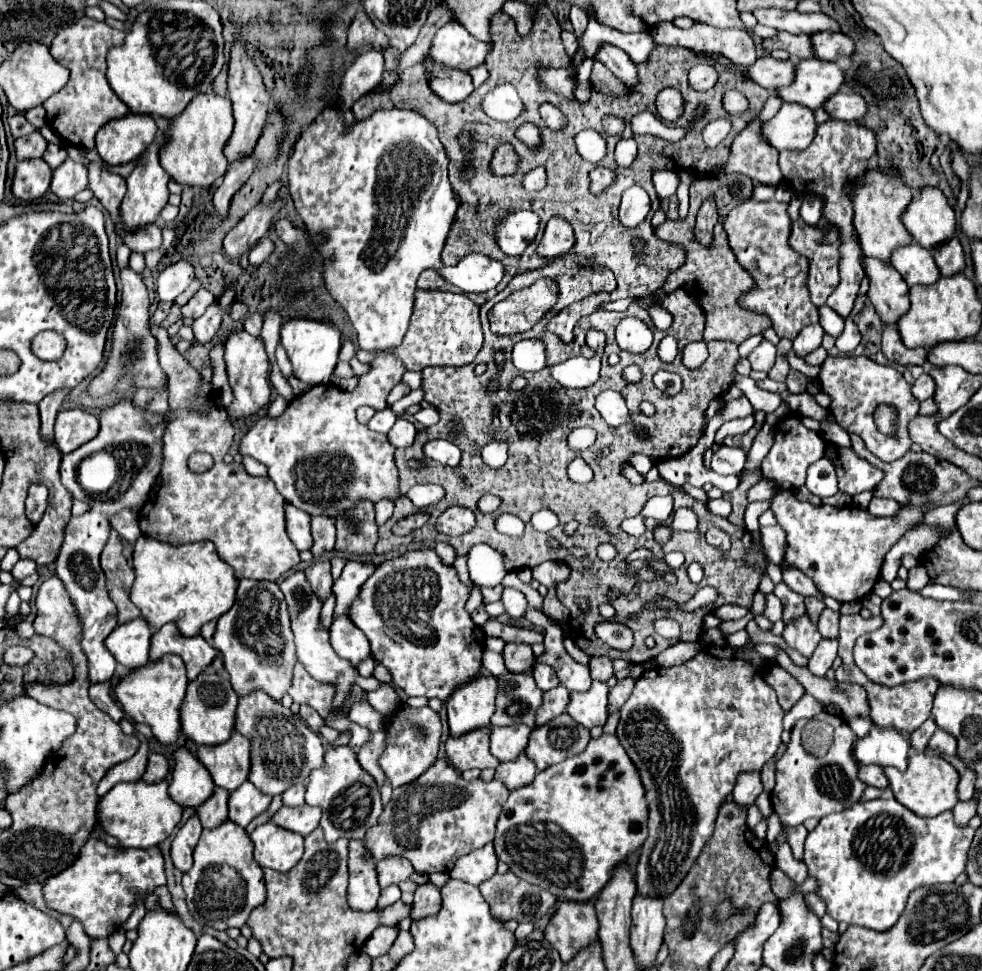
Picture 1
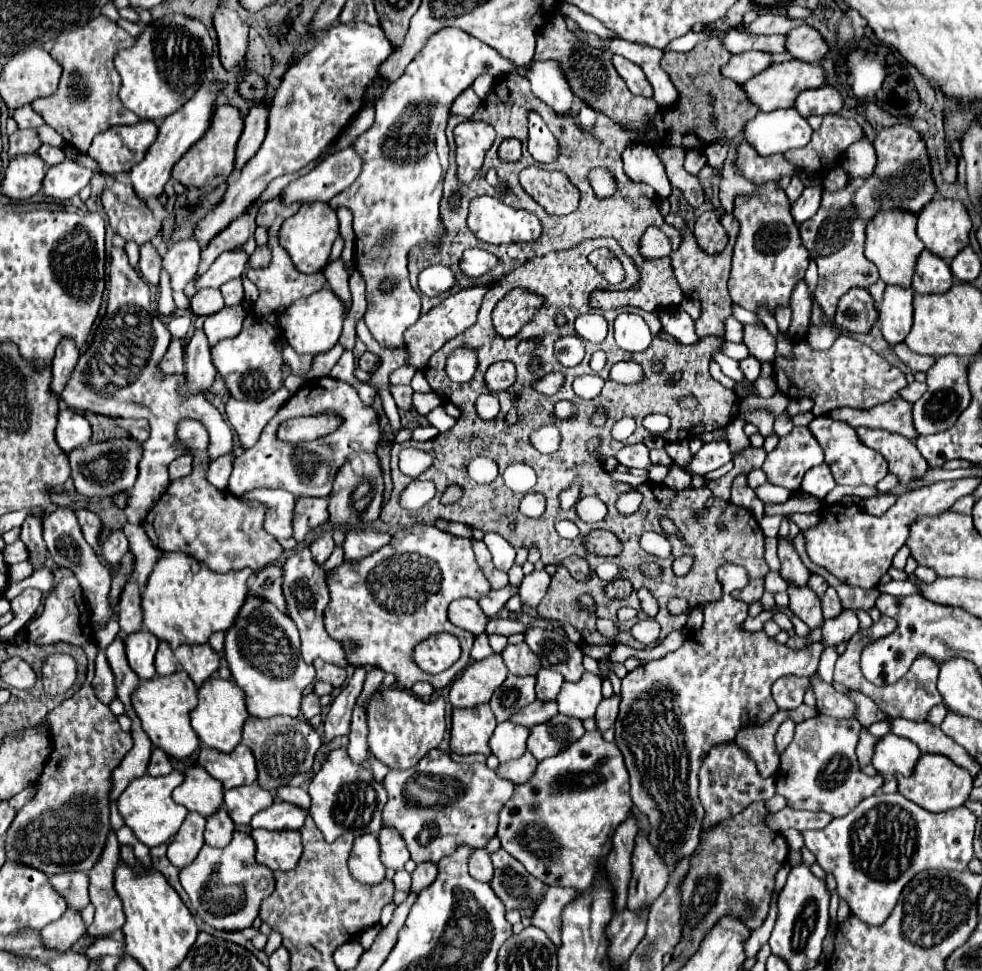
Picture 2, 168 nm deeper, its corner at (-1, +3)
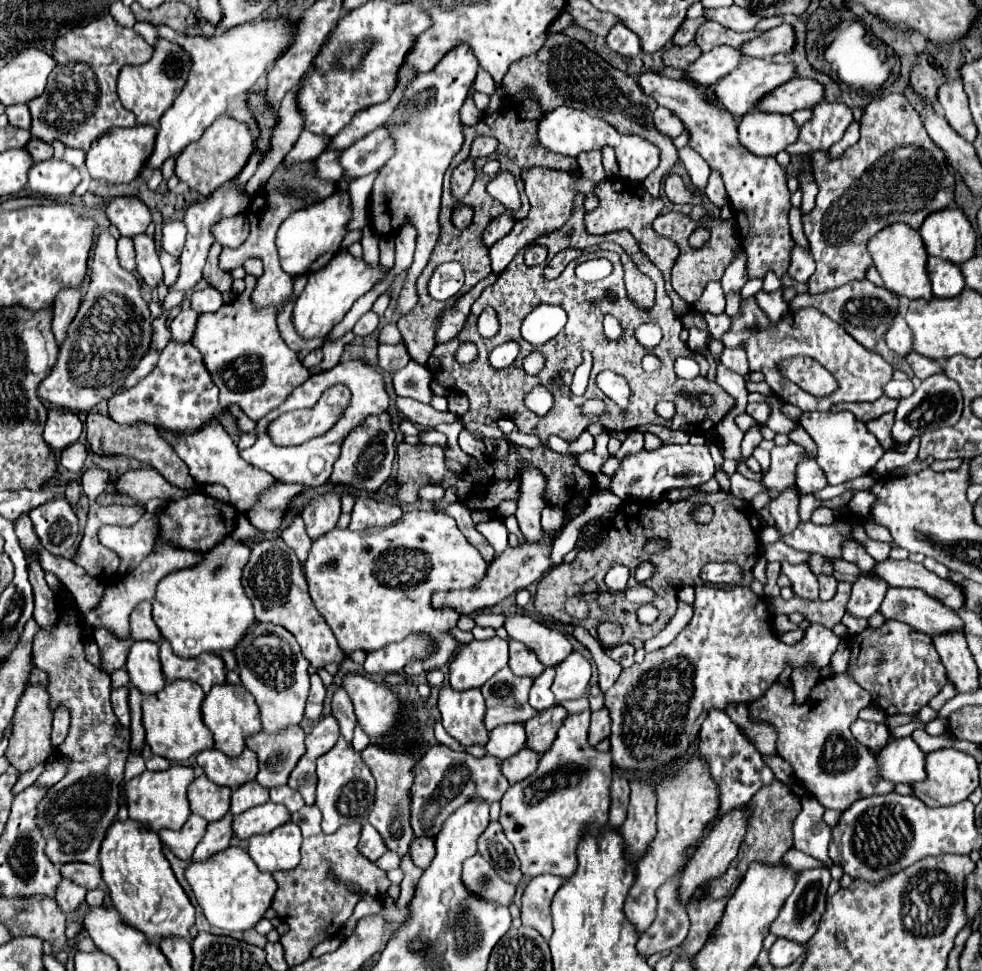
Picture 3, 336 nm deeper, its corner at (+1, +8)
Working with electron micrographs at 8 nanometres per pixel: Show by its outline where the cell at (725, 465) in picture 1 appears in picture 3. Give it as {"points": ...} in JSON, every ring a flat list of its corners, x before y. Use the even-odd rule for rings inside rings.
{"points":[[707,434,707,442,703,446,669,444,669,446,661,446,659,450,653,450,653,452,643,450,635,456,625,456,621,468,611,478,611,492,623,500,627,500,627,498,631,500,631,496,643,498,643,500,657,500,661,494,665,494,673,488,701,486,715,474,715,466,713,466,711,452,709,452,709,440,711,440,711,434]]}

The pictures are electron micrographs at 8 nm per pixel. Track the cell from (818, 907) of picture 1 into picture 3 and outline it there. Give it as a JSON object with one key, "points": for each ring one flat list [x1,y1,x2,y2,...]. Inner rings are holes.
{"points":[[809,794,803,796,801,804,803,804,803,810,793,822,793,844,797,850,809,854,811,858,831,868,833,860,827,856,831,832,829,832,829,826,821,818,825,808]]}

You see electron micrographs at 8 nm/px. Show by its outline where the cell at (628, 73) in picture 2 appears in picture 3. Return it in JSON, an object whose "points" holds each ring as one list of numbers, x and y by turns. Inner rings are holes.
{"points":[[655,72,639,74,637,84,641,86,641,90,647,96,655,98,659,106,665,106,665,108,673,110,681,118,681,122,685,124,685,130,691,134,689,146,695,148,713,170,721,172,731,208,735,212,737,230,739,230,739,238,741,238,741,248,747,254,747,276,749,276,749,280,765,278,767,272,775,272,777,278,783,278,787,274,789,266,791,266,791,248,795,246,795,242,791,238,791,230,789,230,789,210,791,210,789,196,791,196,791,192,787,190,785,170,777,164,777,160,773,156,755,156,755,154,747,152,747,148,743,148,741,142,739,142,739,132,737,132,737,124,735,124,733,116,727,110,711,106,705,100,705,90,703,88,697,88,693,84,687,84,687,82,679,82,679,80,669,80,665,76,655,74]]}

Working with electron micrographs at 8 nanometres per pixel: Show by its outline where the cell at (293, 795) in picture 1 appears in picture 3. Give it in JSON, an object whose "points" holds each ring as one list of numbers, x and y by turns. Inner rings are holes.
{"points":[[277,786,277,788,271,788,271,802,277,802,277,804,285,804,289,808,289,812,297,812,299,808,305,806,305,800,303,796,289,788,289,786]]}

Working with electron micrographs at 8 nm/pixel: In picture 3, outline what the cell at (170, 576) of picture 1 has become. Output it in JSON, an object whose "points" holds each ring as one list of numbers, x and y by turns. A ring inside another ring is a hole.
{"points":[[227,536,199,564,171,572,159,580,153,598,153,620,177,656,193,658,201,652,219,654,221,650,233,650,243,632,255,622,251,600,241,586,241,572,249,556,251,550,243,542]]}

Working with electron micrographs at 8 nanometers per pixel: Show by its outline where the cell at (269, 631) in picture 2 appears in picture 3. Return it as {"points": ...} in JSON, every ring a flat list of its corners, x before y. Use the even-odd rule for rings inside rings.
{"points":[[255,622,237,642,233,654,237,658,241,684,253,694,259,706,263,730,279,732,289,724,299,724,309,692,309,660,303,658,295,636,279,624]]}

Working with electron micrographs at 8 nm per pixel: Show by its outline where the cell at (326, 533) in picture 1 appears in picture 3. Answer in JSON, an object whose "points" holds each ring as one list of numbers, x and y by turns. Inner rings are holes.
{"points":[[279,484,259,500,259,504,247,514,249,522,263,532,279,532,285,512,291,506,291,500,305,490,303,484]]}

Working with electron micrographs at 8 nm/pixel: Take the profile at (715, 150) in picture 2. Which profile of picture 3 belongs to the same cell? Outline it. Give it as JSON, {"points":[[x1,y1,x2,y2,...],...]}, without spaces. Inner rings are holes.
{"points":[[711,170,709,182,707,182,707,186,705,186,705,194,707,194,707,198,709,198,709,200,711,200,713,204,717,204,719,208,721,208,723,204,727,204,727,194,725,194,725,186,723,186,723,180,721,180,719,172]]}

